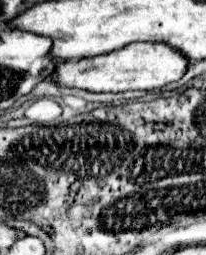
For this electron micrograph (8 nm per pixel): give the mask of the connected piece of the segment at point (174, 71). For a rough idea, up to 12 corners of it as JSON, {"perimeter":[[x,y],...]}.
{"perimeter":[[165,43],[59,63],[53,79],[93,93],[161,89],[187,73]]}

